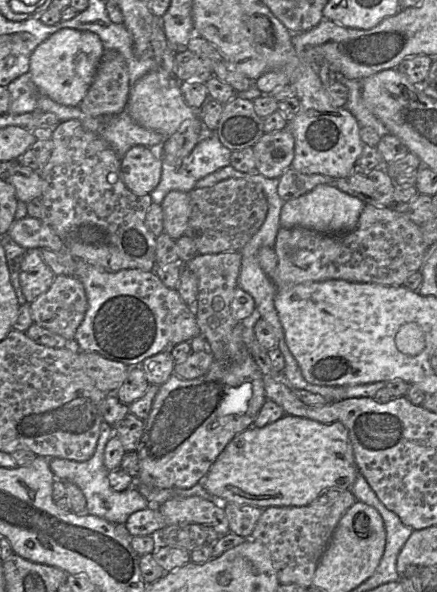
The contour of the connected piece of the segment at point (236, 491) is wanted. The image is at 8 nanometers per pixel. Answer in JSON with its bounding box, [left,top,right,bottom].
[203,414,359,509]

